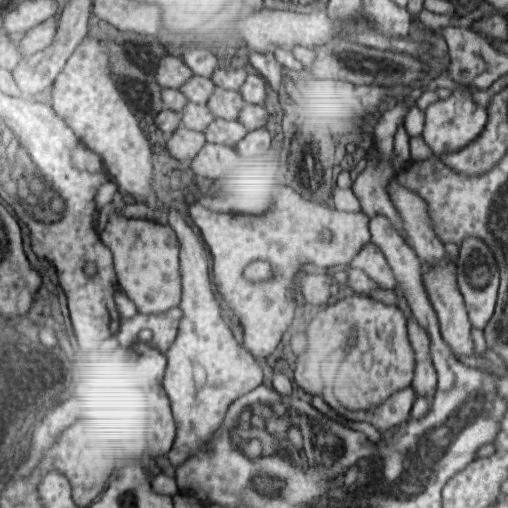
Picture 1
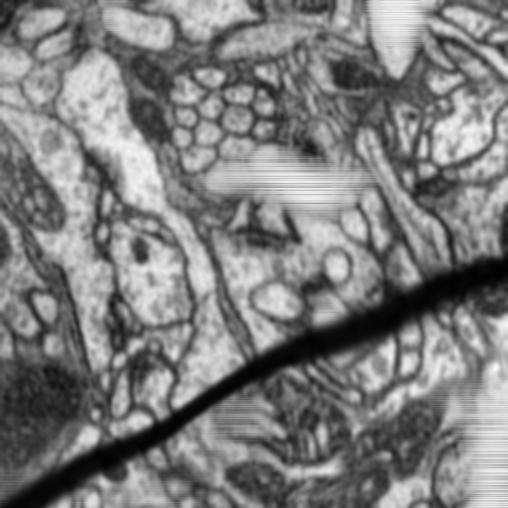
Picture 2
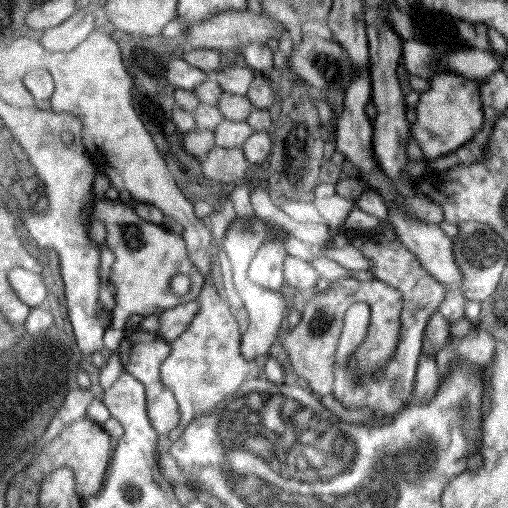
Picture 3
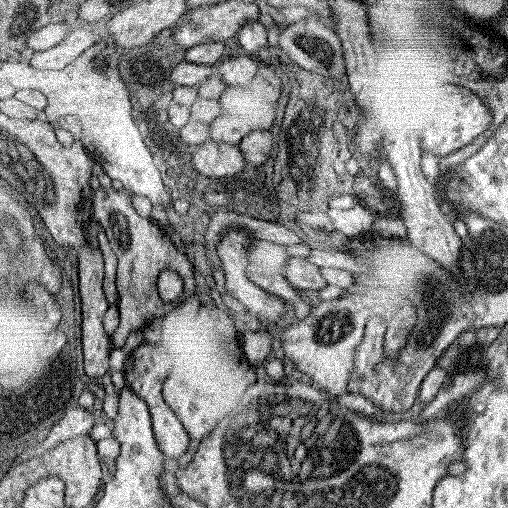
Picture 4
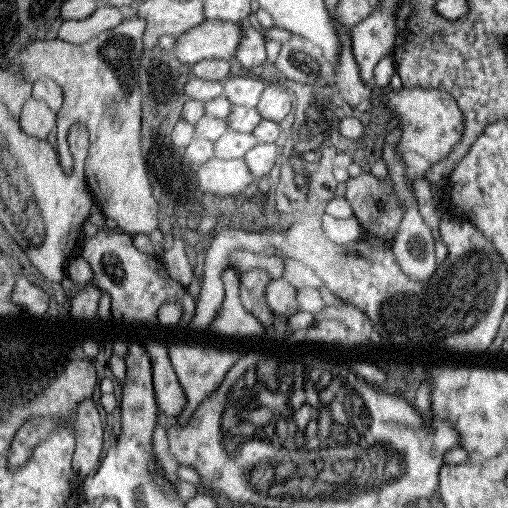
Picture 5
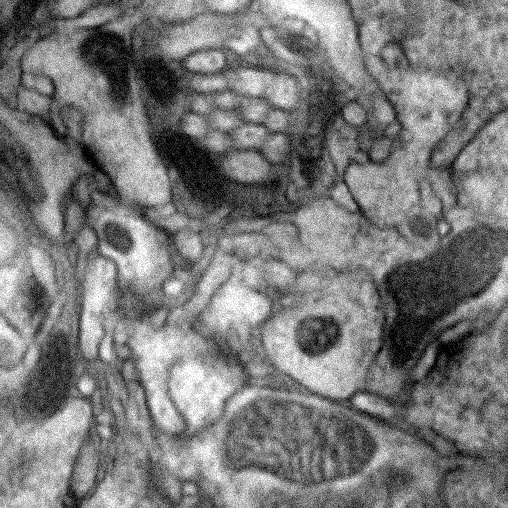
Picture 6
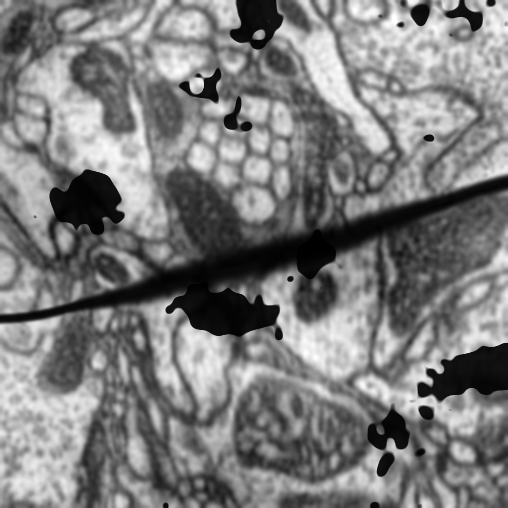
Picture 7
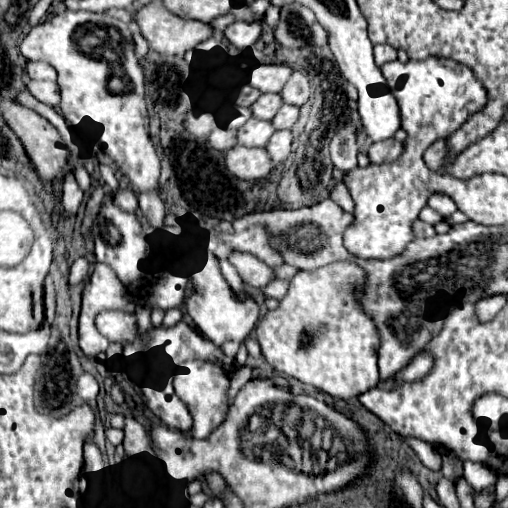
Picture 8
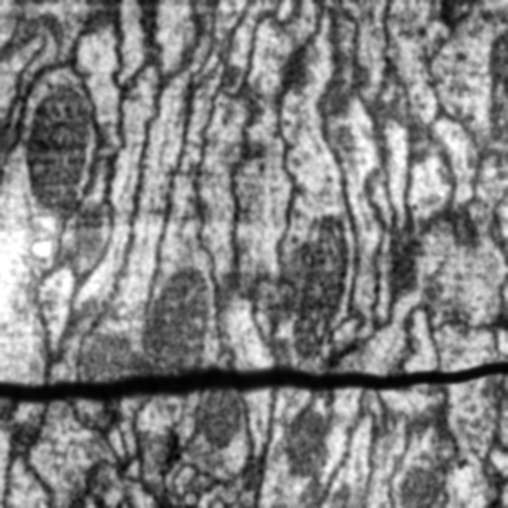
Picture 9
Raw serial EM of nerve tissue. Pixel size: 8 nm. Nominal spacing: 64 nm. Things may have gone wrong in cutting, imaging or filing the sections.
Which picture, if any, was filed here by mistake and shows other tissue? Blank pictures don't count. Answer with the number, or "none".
9

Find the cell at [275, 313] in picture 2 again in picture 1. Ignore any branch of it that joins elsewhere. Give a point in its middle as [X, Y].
[258, 271]

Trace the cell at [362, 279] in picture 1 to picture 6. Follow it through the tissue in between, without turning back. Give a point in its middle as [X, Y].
[308, 282]

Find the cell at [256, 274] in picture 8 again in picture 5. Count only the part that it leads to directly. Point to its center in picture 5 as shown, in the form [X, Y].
[283, 298]

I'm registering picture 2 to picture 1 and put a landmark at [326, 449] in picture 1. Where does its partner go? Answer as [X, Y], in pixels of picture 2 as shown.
[319, 433]

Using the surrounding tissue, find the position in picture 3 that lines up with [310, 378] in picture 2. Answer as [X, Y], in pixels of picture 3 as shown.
[318, 407]

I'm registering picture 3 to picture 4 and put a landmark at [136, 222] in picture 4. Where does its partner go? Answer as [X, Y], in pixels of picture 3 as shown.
[148, 229]

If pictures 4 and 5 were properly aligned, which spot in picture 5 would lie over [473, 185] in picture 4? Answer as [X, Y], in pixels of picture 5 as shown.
[460, 199]

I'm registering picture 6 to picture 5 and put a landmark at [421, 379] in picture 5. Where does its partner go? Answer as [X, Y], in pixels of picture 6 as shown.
[422, 404]

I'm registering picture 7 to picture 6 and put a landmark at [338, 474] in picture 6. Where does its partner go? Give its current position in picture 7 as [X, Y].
[342, 468]

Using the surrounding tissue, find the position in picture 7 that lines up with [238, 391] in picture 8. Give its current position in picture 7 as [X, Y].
[236, 362]

